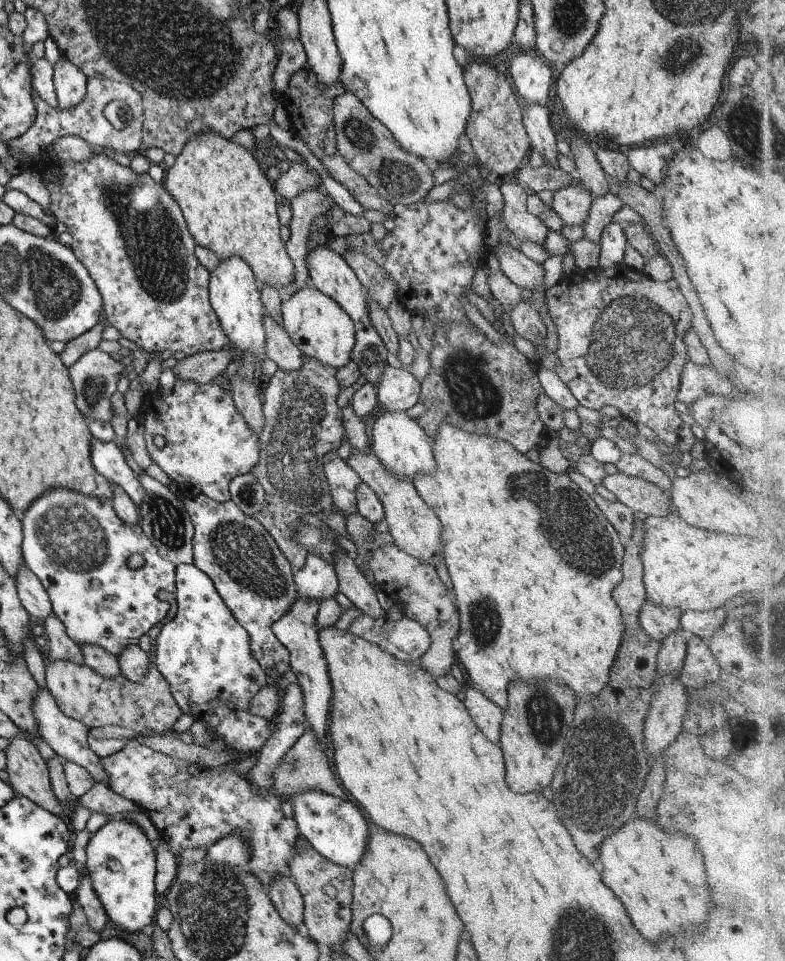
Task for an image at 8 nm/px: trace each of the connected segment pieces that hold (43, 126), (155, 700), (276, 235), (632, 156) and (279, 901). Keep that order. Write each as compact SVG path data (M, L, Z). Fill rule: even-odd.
M87 78L83 98L74 107L62 111L47 106L33 90L32 99L36 110L36 117L32 125L19 138L7 141L5 144L9 154L25 154L31 159L36 158L33 164L37 163L38 170L54 164L53 160L49 158L47 148L54 144L58 137L65 135L78 136L93 148L111 148L115 152L123 152L127 155L139 152L141 121L144 120L143 107L141 106L140 94L137 94L137 91L127 83L111 79ZM115 99L121 100L125 107L128 105L131 111L131 121L122 130L113 129L101 113L105 104Z
M45 659L45 688L53 697L57 708L66 716L83 722L87 728L97 726L119 726L132 730L137 736L148 737L168 731L182 712L169 692L167 681L161 676L157 667L150 662L146 673L137 682L127 680L123 675L113 678L102 677L84 662L76 663L69 659Z
M208 132L193 134L185 141L182 151L175 156L173 165L166 170L163 185L169 193L169 196L171 196L180 208L182 217L185 221L185 226L187 227L191 238L193 238L197 245L212 250L217 255L219 261L231 255L240 256L245 261L245 264L252 270L253 276L259 285L269 285L276 289L281 288L281 286L290 286L290 282L293 280L294 266L285 252L285 242L281 239L280 225L277 221L277 207L281 200L275 192L273 184L267 181L264 171L257 165L257 161L255 161L251 150L243 148L242 146L235 144L231 139L226 139L217 133Z
M662 142L639 145L625 151L628 166L655 185L662 183L662 170L670 158L670 149Z
M277 875L271 879L267 893L277 914L288 925L294 926L301 936L307 937L308 932L302 921L302 898L289 875Z

